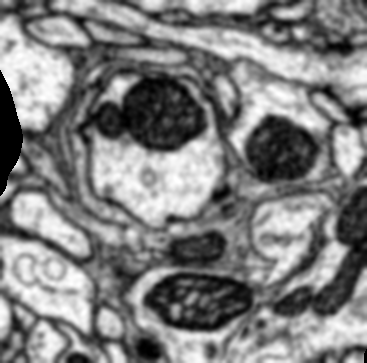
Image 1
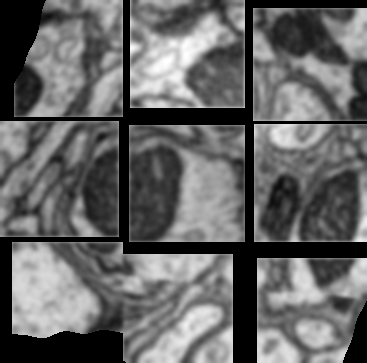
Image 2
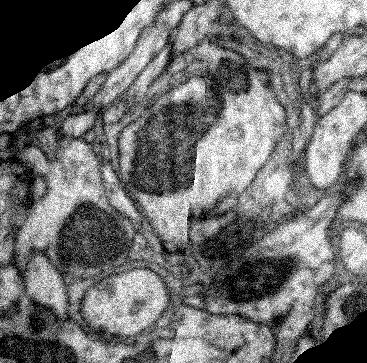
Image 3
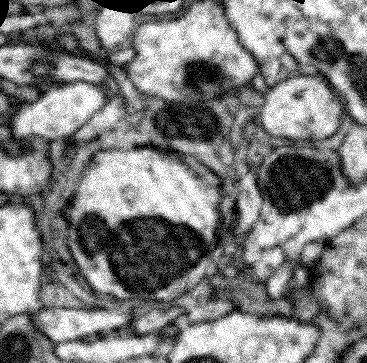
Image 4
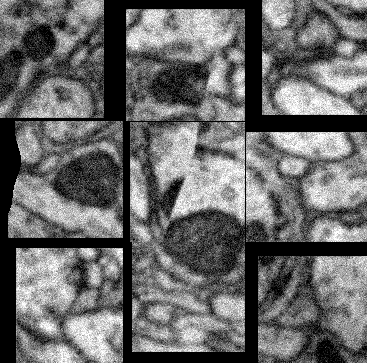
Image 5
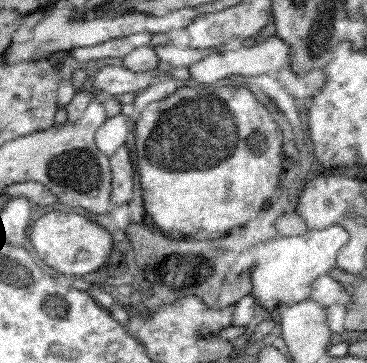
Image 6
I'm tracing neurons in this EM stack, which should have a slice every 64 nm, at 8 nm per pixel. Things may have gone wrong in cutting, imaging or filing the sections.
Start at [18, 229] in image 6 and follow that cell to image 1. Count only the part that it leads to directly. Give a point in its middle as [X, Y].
[348, 153]

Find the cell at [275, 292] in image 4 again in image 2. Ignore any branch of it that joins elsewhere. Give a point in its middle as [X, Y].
[107, 59]

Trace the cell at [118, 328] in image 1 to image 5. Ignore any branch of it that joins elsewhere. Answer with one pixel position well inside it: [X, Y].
[277, 8]

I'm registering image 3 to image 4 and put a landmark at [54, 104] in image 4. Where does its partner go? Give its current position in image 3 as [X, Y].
[340, 144]

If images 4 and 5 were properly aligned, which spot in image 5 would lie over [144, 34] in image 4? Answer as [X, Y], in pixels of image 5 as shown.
[229, 34]

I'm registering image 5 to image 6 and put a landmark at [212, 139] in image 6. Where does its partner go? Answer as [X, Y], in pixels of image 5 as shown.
[216, 238]

